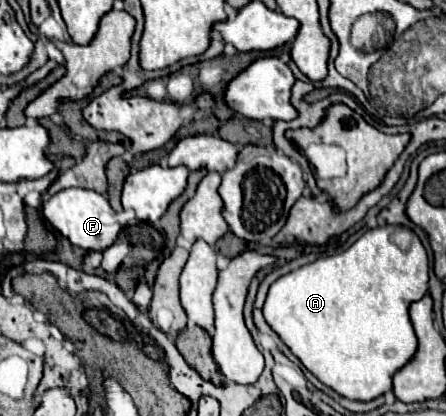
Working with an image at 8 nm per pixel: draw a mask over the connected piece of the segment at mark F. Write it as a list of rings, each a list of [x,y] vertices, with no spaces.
[[[67,188],[55,196],[49,196],[45,192],[43,194],[43,216],[59,234],[69,238],[71,244],[75,244],[83,250],[105,250],[107,246],[111,246],[117,240],[117,236],[121,232],[121,224],[117,222],[107,196],[103,196],[95,190]]]

